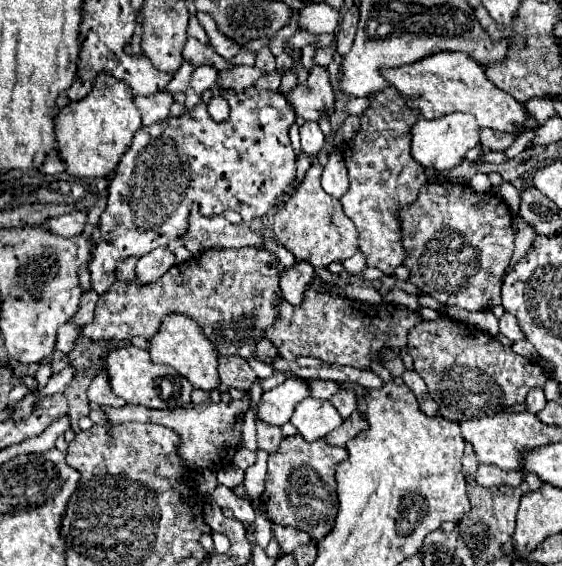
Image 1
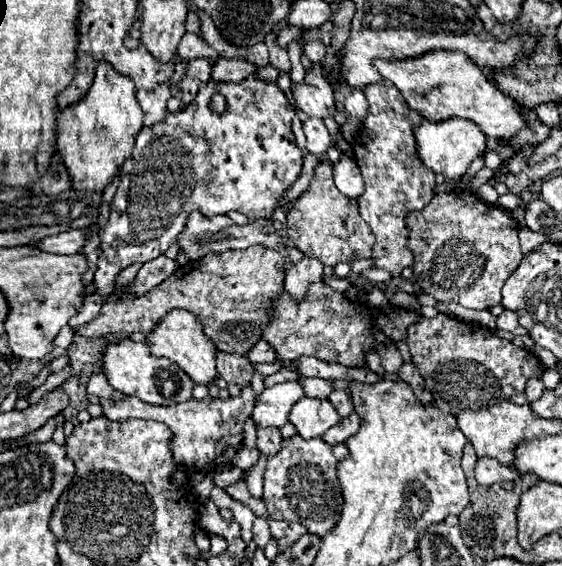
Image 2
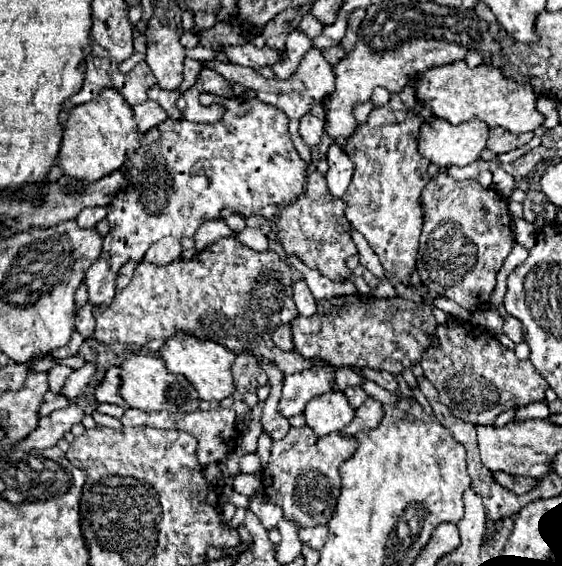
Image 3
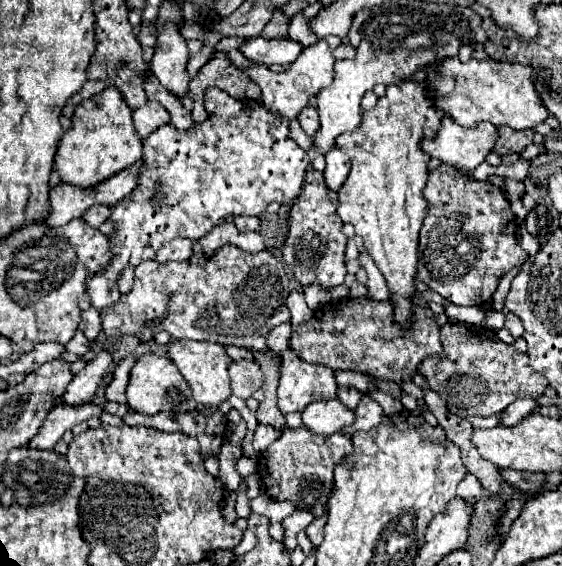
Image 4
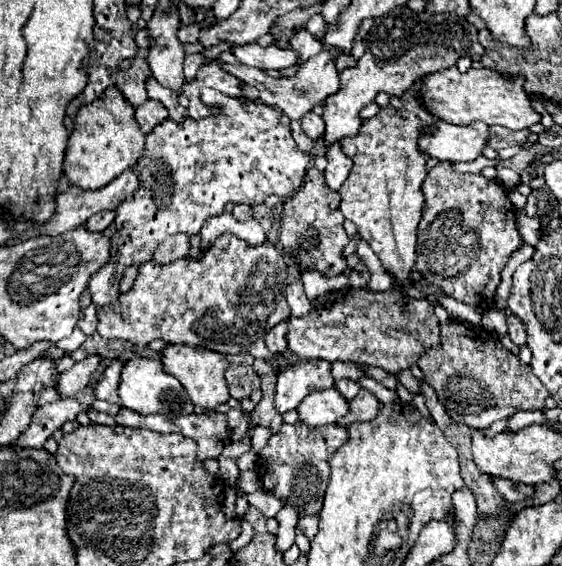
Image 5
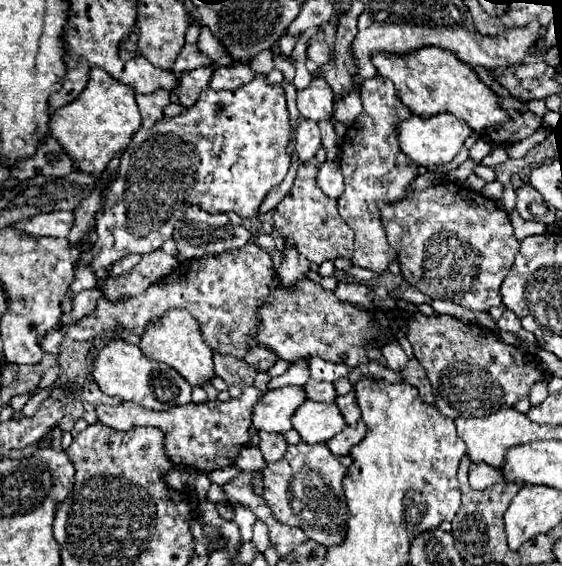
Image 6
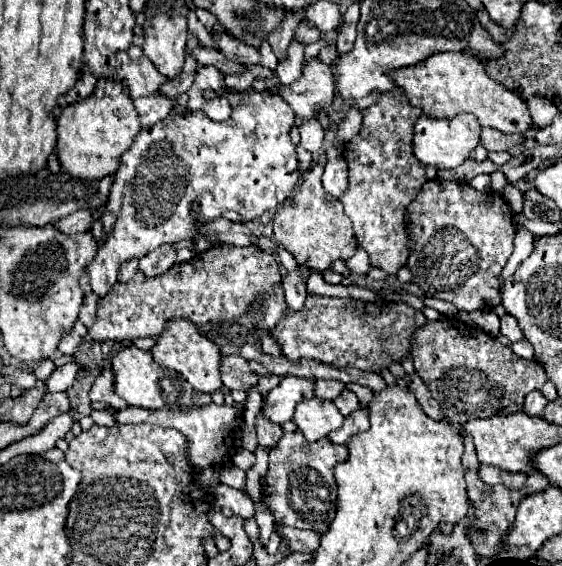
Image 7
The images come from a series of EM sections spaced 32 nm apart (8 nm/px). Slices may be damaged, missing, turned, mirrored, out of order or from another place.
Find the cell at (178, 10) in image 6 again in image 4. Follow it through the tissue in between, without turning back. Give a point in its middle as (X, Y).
(171, 56)

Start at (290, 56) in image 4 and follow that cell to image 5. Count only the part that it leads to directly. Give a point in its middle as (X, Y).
(274, 58)

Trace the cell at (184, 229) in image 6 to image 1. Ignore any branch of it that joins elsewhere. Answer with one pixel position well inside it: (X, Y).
(203, 233)

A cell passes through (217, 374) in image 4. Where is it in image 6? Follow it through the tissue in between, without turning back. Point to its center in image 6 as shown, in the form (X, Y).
(176, 339)

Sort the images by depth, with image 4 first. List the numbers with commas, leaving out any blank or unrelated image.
4, 5, 3, 7, 1, 2, 6

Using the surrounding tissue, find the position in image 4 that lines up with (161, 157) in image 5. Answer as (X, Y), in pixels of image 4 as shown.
(159, 161)

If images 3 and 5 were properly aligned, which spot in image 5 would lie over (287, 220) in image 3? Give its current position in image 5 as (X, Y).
(285, 212)

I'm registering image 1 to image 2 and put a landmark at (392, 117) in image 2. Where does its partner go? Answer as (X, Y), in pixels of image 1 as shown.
(387, 119)

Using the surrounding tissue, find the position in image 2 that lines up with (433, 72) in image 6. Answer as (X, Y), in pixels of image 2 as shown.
(438, 76)

